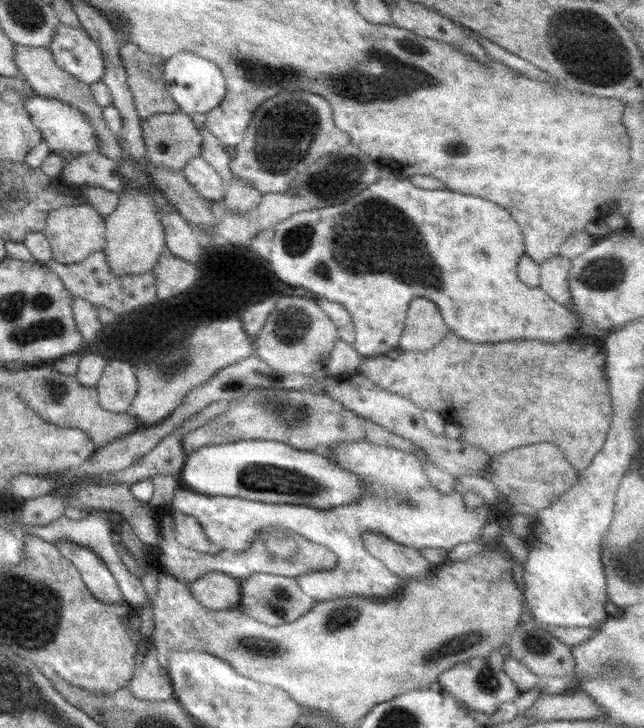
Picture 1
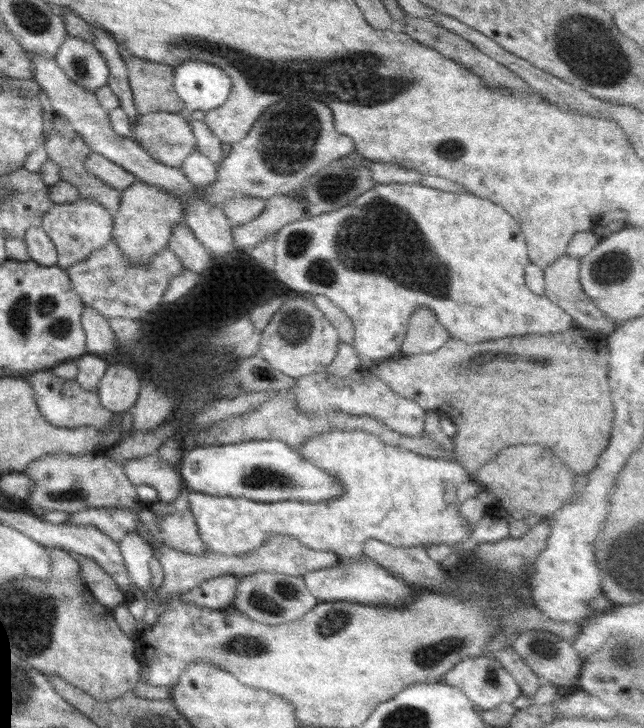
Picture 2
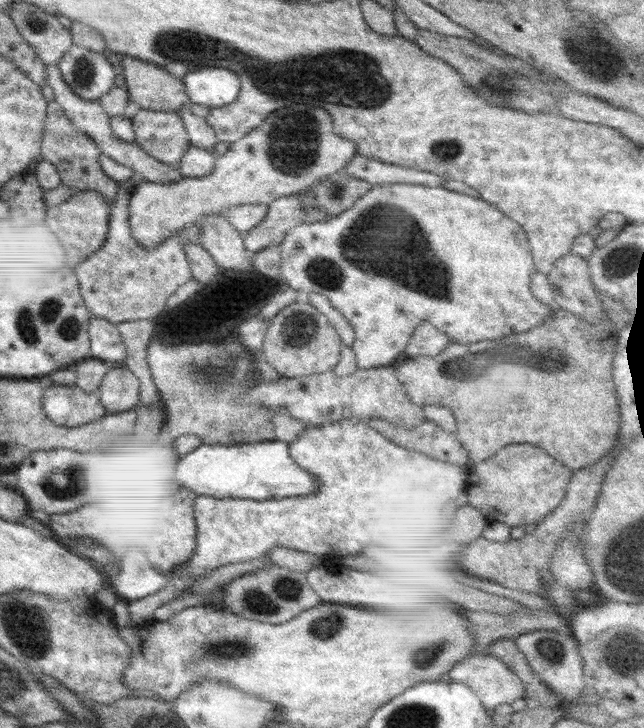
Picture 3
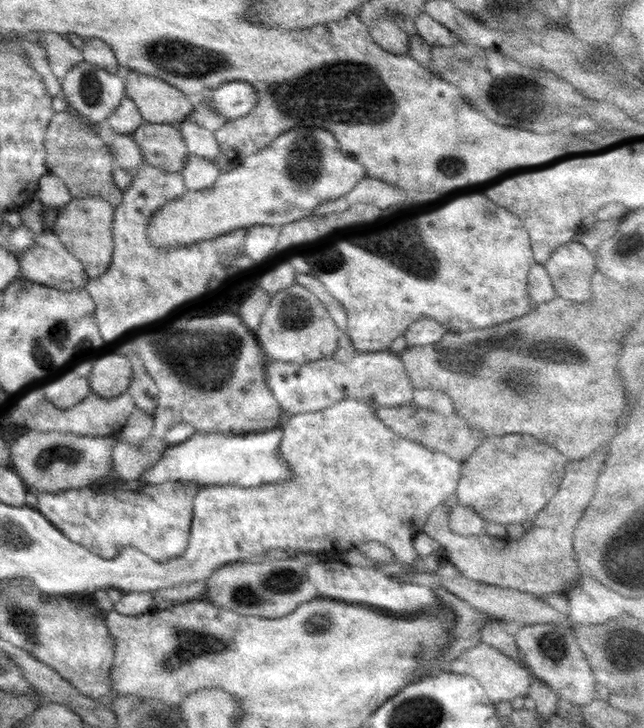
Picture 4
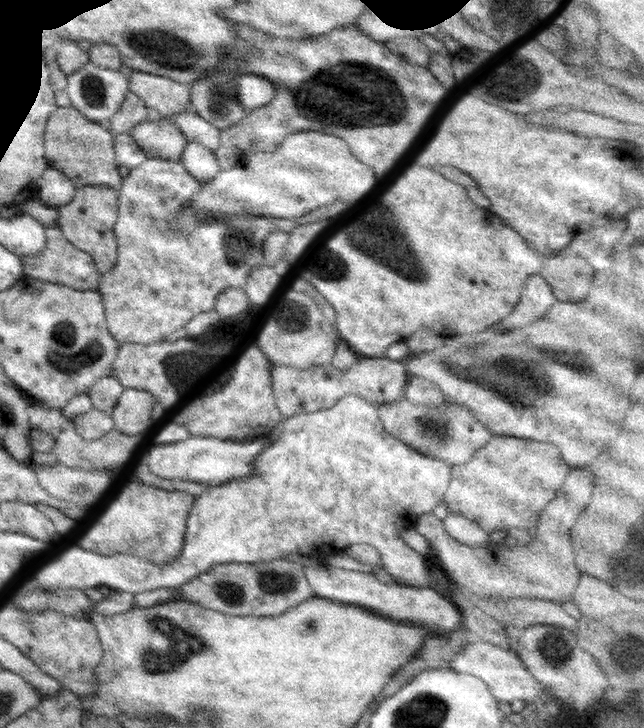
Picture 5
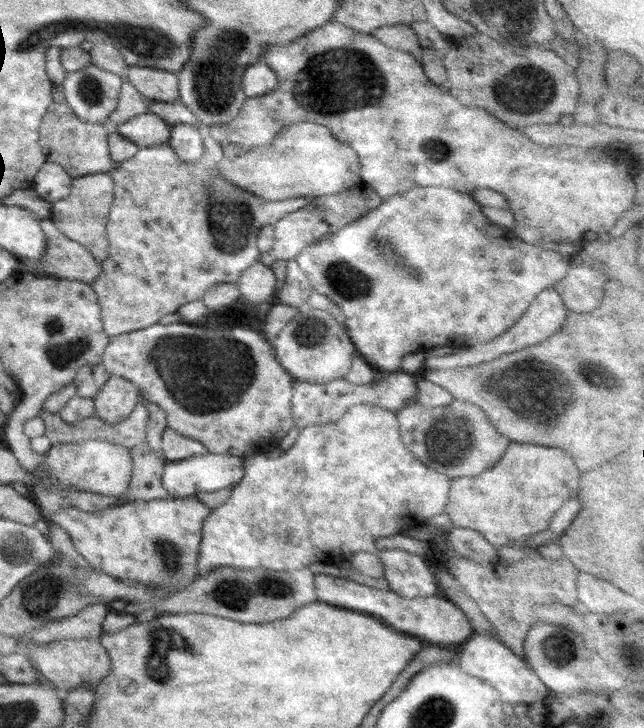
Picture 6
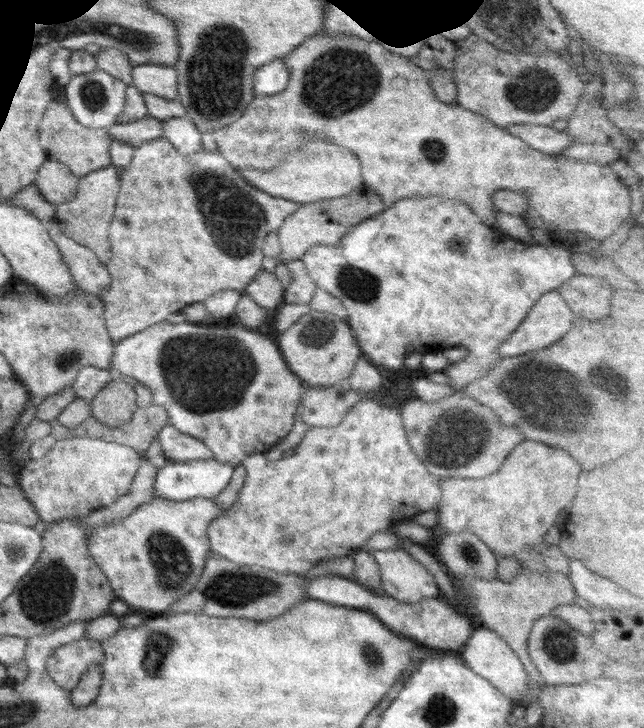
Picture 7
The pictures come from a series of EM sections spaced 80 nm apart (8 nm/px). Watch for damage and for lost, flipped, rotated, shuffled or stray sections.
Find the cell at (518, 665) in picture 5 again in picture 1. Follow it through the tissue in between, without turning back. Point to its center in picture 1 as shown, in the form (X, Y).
(475, 681)

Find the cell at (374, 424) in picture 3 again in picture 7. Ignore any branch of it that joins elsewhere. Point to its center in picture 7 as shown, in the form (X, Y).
(458, 437)

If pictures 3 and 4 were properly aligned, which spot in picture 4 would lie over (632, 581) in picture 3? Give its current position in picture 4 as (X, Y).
(629, 575)

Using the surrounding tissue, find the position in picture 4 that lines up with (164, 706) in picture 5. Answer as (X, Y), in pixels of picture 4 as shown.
(169, 708)

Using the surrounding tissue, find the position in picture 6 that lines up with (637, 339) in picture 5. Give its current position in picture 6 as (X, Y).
(643, 346)

